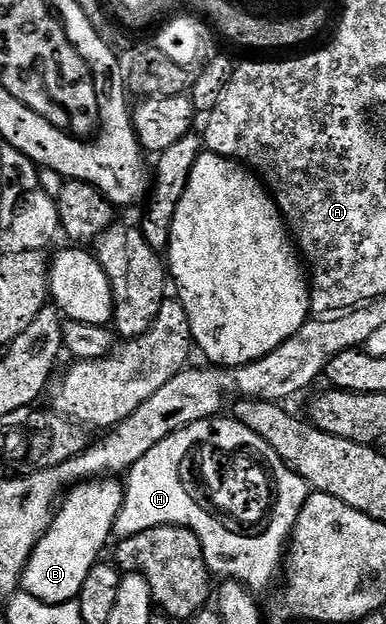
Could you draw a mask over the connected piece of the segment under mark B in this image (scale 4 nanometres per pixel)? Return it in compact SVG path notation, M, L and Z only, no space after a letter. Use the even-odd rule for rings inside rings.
M88 479L72 484L66 490L61 504L52 516L51 526L44 531L42 539L39 540L27 561L21 582L22 592L33 595L33 599L41 599L41 603L49 603L50 605L60 605L78 598L81 586L85 584L89 571L94 565L100 564L102 557L99 556L102 555L107 540L115 533L115 520L123 506L124 490L124 486L120 482L118 485L115 481L118 480Z

